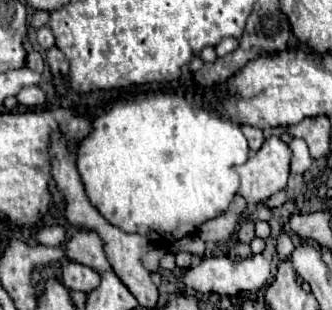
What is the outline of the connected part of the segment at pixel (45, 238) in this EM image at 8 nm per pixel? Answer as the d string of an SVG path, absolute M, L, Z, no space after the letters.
M59 225L57 227L43 227L35 233L33 239L45 247L55 247L55 245L61 245L65 241L65 229Z

